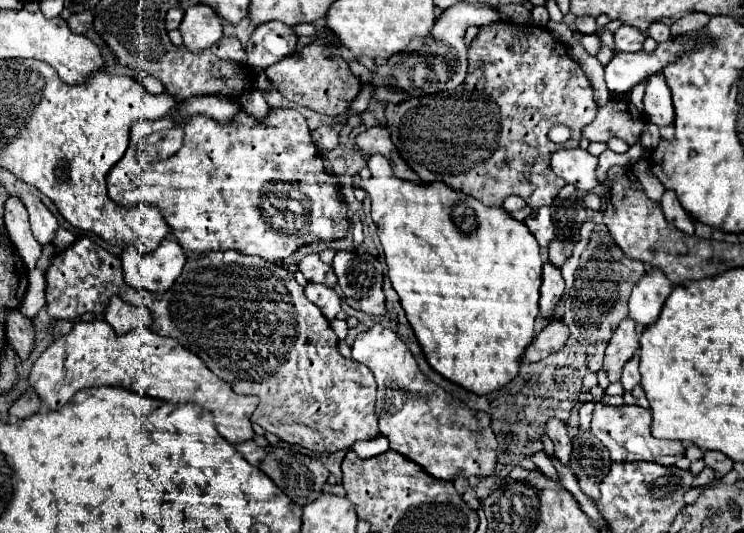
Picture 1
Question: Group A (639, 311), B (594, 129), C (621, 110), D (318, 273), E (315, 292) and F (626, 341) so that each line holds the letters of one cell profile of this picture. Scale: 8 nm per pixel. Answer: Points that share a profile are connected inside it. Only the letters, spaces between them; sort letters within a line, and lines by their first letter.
A
B C
D
E
F

